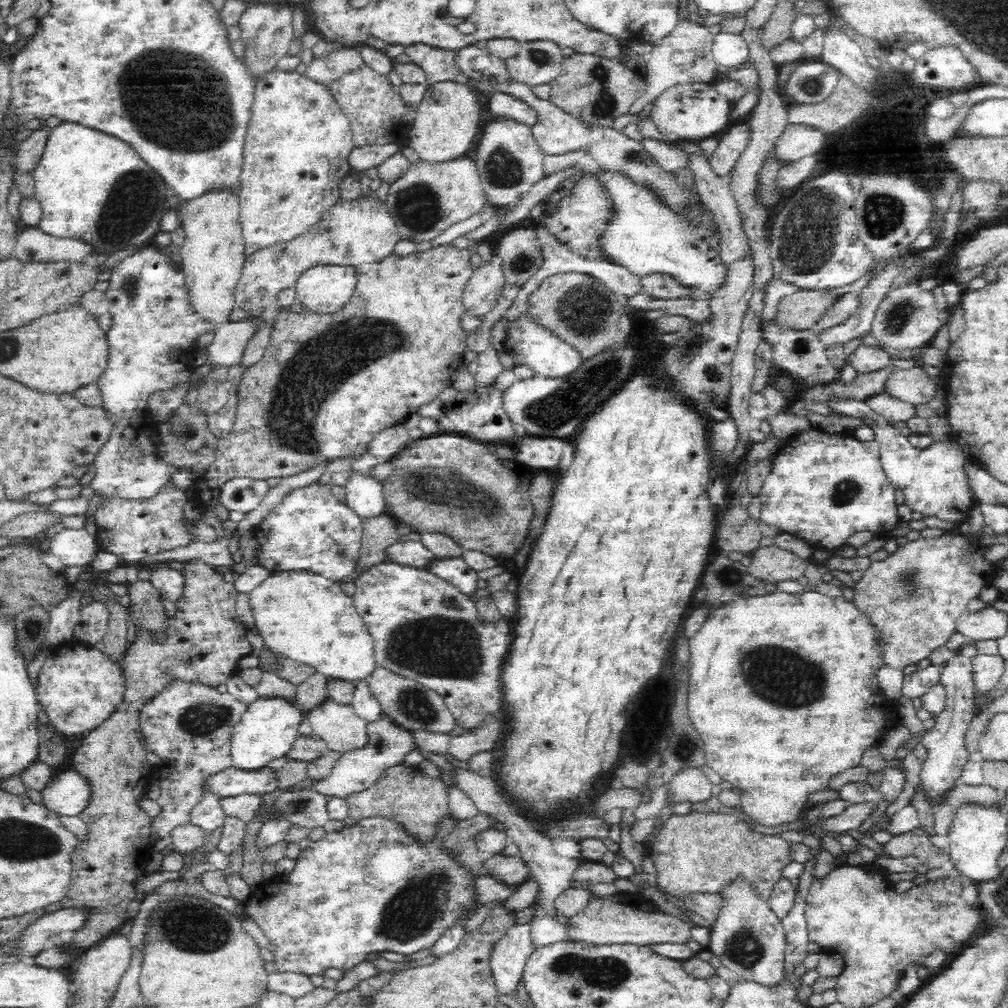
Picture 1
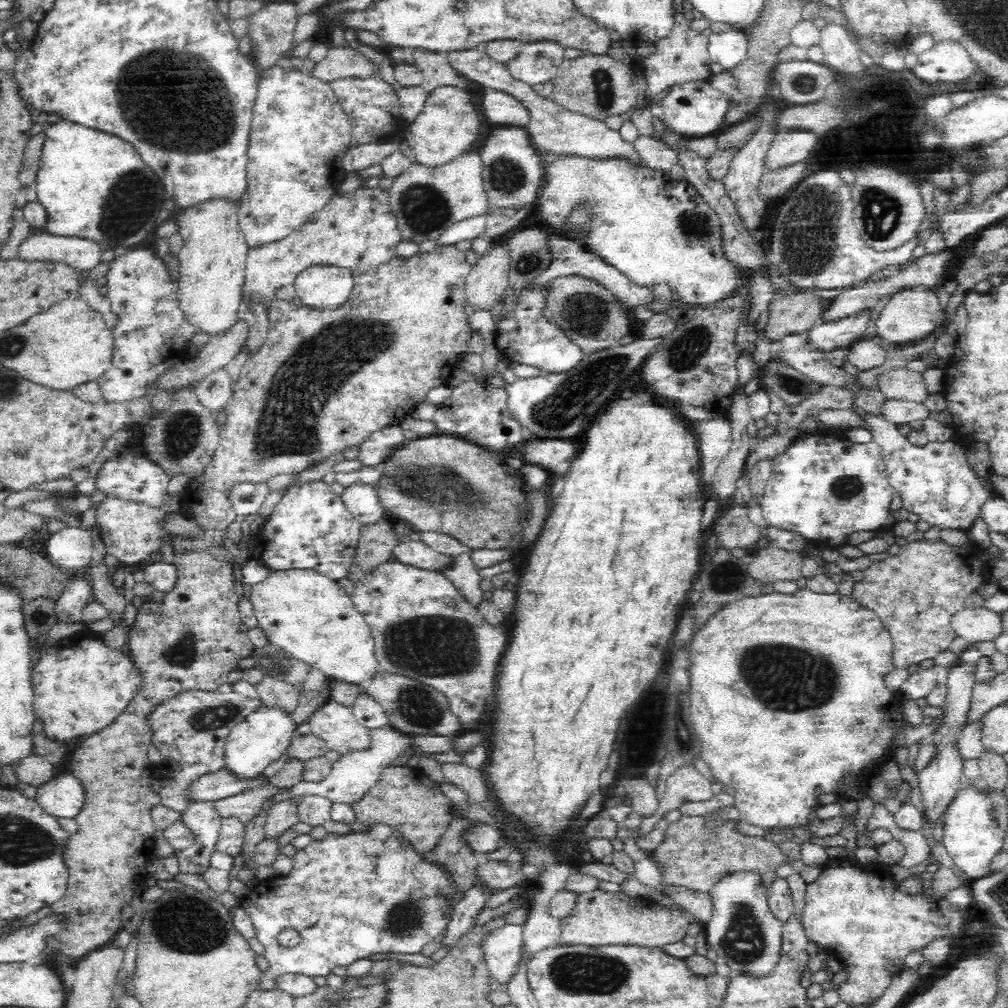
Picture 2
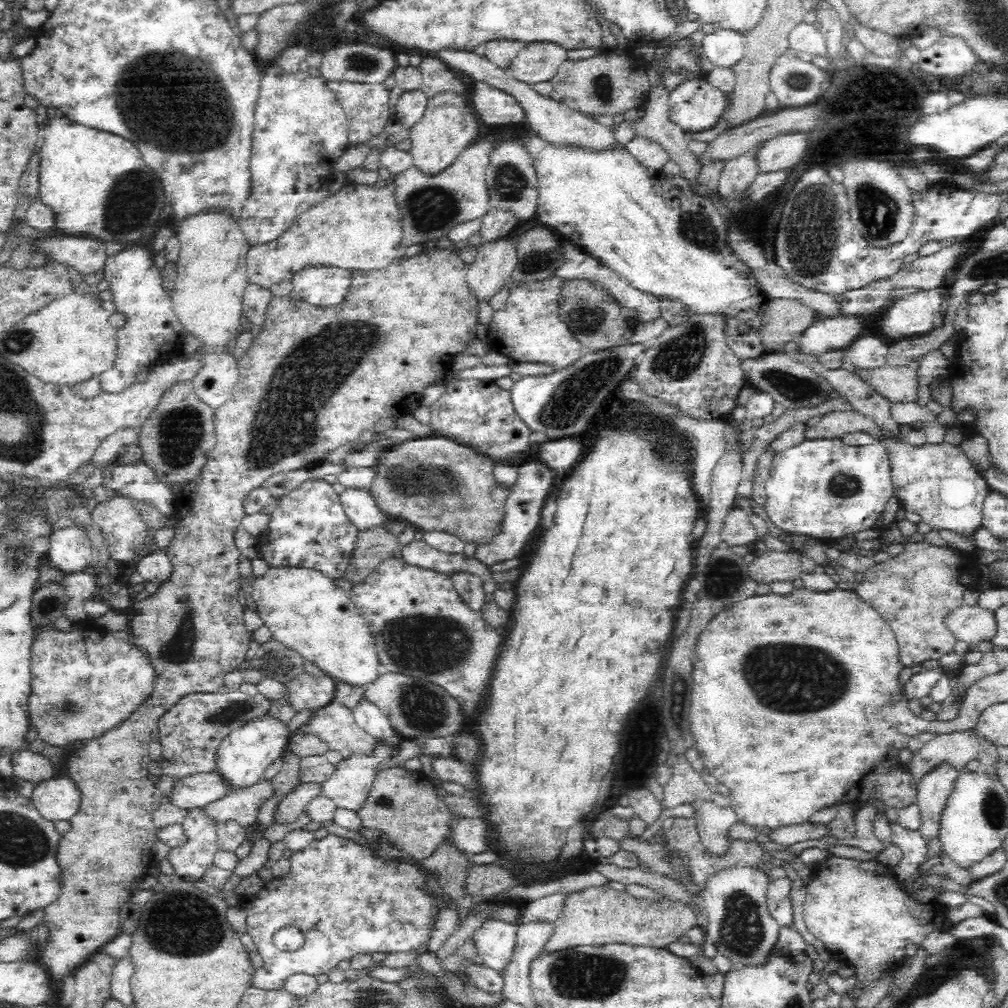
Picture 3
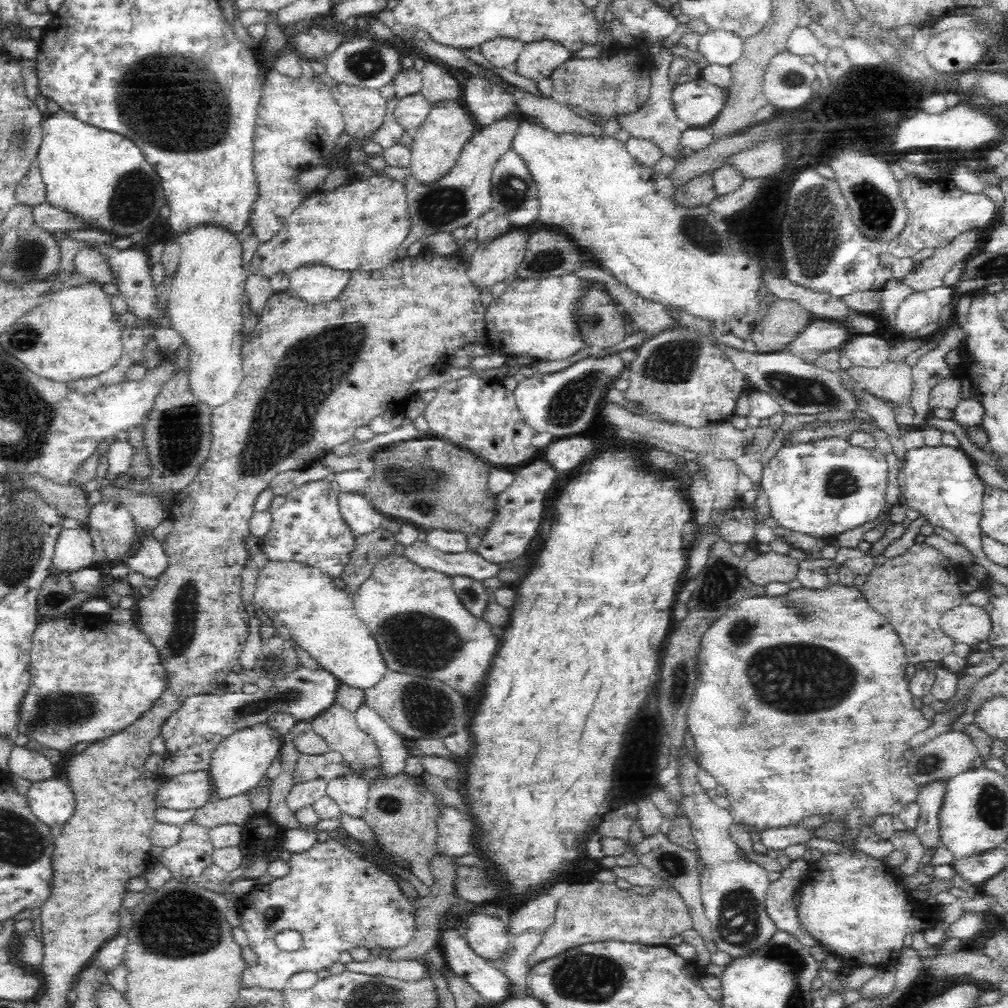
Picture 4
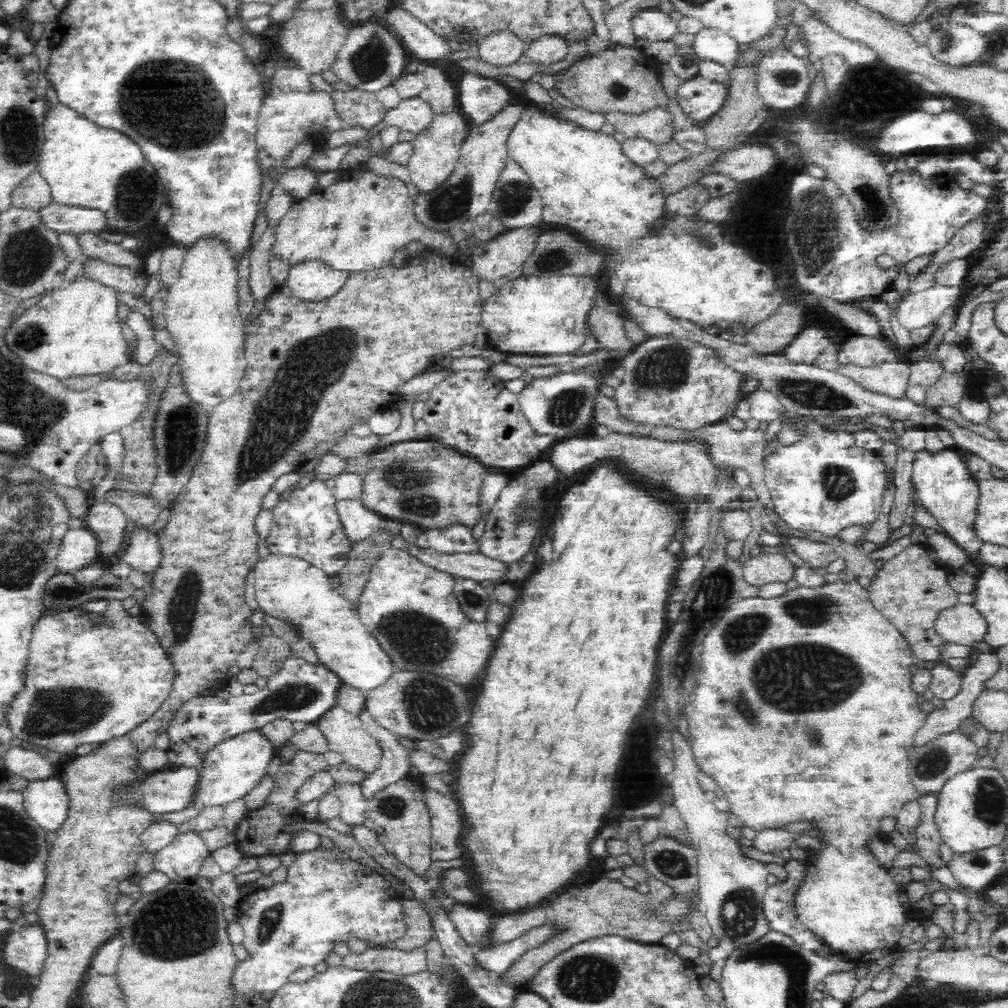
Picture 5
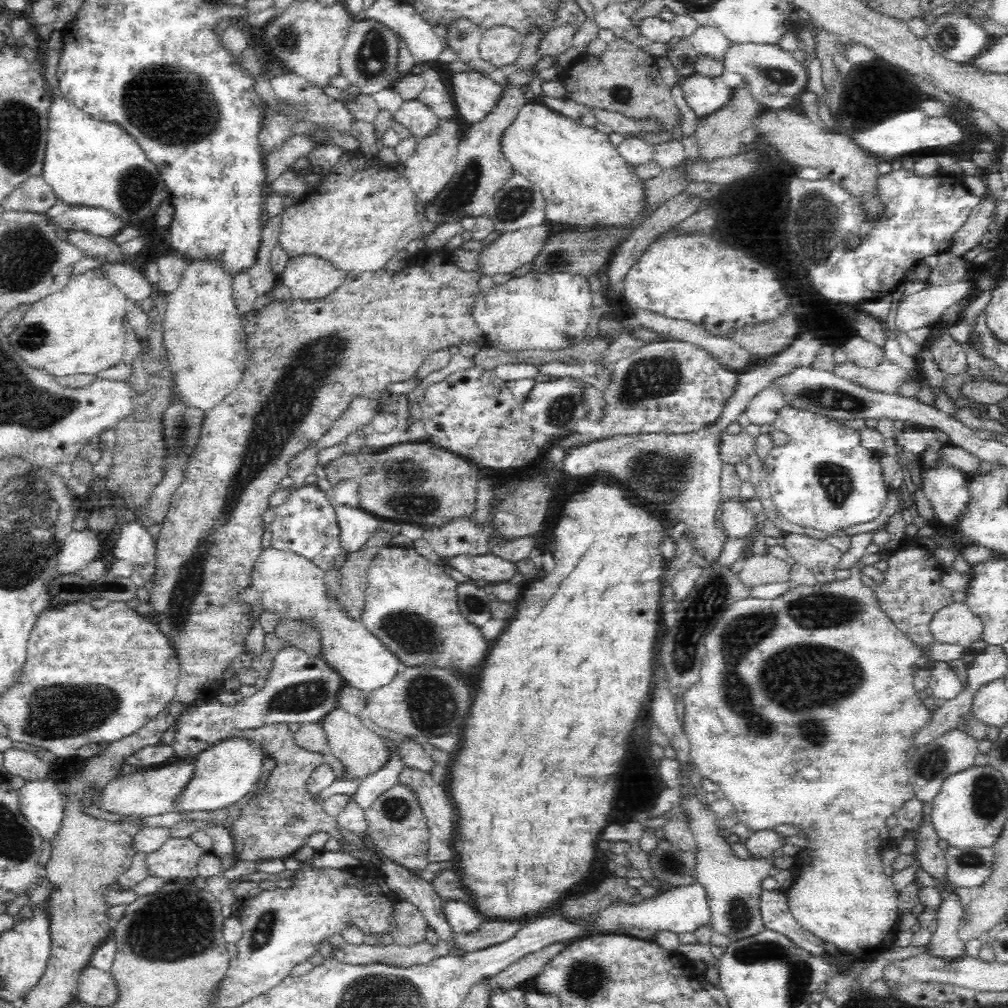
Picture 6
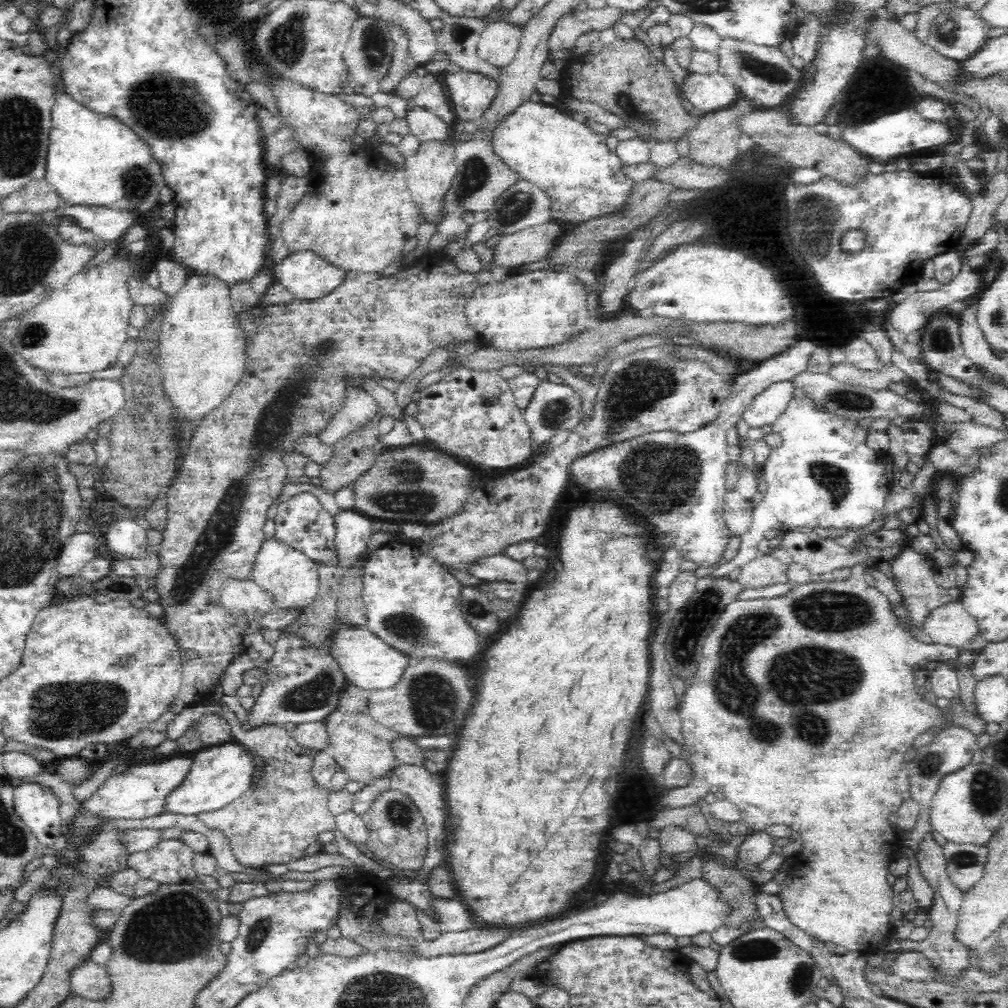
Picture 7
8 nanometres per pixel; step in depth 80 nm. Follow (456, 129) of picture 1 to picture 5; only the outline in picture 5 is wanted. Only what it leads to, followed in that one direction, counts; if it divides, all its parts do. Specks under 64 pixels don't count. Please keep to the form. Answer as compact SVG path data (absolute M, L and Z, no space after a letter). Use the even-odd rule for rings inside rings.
M457 109L448 114L434 114L432 124L426 128L424 133L416 136L412 142L413 154L407 168L410 180L418 188L420 195L430 195L430 192L435 191L452 175L460 156L461 145L468 136L468 128L466 119Z

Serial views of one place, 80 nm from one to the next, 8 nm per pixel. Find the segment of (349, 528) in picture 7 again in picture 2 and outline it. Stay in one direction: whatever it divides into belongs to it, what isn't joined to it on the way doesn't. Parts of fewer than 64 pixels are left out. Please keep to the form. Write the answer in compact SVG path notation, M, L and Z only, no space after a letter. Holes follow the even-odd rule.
M352 484L344 489L341 496L344 506L360 526L370 526L384 519L385 509L379 503L372 484Z

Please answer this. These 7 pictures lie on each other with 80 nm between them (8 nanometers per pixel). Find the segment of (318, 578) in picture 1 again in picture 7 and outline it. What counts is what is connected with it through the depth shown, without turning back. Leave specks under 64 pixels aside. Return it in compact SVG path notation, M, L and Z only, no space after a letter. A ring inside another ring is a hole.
M276 537L265 538L256 553L249 578L276 597L279 609L300 607L304 611L315 599L318 590L318 563L304 552L279 541ZM337 624L330 641L332 641L332 655L343 668L348 684L364 691L393 688L400 683L406 667L413 664L410 656L383 642L379 636L369 632L366 625L348 627L348 625Z

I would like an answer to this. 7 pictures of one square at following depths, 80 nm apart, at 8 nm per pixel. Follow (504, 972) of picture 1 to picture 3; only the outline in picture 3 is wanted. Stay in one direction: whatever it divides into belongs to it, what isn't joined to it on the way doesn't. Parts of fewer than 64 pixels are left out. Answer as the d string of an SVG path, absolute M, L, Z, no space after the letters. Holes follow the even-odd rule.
M489 916L471 939L484 965L503 972L511 959L515 934L516 925Z

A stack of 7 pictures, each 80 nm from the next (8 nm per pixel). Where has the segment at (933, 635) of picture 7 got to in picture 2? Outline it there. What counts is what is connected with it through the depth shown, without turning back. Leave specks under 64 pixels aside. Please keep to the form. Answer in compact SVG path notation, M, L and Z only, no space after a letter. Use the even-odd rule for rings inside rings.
M987 607L960 609L950 620L952 631L956 637L962 638L970 646L978 642L994 641L1002 634L1000 614Z

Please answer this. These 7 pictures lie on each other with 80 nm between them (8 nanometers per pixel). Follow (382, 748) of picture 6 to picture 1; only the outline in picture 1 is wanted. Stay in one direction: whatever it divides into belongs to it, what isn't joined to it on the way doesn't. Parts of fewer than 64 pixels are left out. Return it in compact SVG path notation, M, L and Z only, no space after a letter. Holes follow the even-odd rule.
M328 698L324 704L310 710L306 718L313 733L324 739L329 751L344 755L368 744L367 724L356 716L352 705L338 704Z

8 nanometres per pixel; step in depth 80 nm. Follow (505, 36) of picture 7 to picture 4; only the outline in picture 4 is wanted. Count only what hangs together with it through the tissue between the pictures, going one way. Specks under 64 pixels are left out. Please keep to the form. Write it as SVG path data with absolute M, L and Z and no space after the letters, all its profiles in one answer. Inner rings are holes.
M496 37L483 42L481 53L496 68L514 67L519 54L525 45L520 39Z

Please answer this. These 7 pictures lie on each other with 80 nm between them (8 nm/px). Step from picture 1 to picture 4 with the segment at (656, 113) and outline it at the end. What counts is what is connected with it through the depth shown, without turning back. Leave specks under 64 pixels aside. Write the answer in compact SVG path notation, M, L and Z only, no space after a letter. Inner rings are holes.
M698 78L673 87L671 101L678 119L690 127L708 126L724 108L727 90Z

